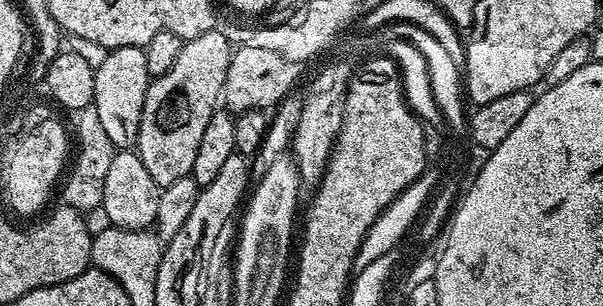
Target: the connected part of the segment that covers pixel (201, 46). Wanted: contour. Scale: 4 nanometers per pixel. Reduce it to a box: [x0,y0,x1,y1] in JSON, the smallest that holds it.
[134,29,233,188]

